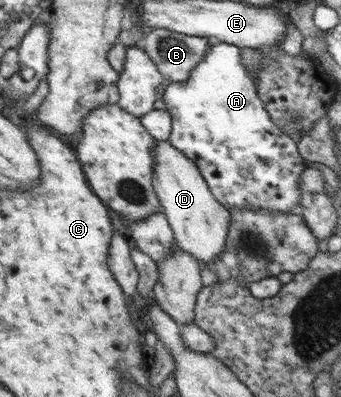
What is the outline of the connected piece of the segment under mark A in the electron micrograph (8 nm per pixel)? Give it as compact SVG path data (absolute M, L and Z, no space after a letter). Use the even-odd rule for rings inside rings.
M213 41L207 56L190 72L188 80L163 86L160 98L171 114L170 144L196 162L212 195L226 208L299 214L298 206L302 200L300 174L309 163L300 155L297 140L272 123L258 96L255 81L241 64L240 51L238 46Z

